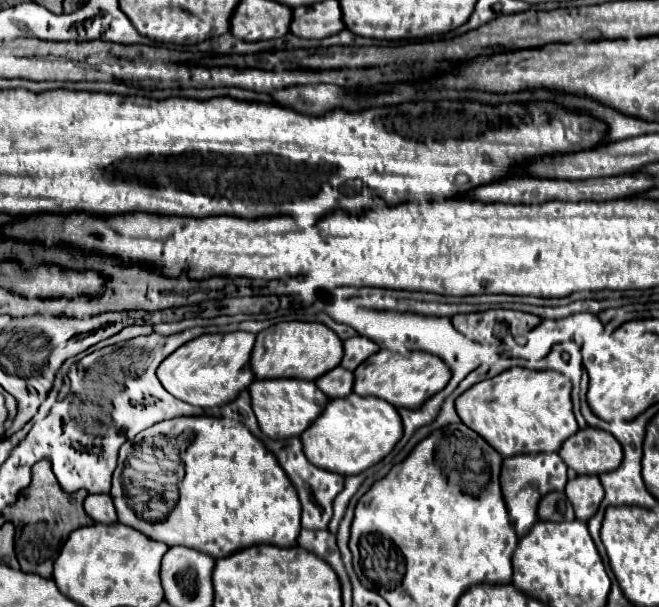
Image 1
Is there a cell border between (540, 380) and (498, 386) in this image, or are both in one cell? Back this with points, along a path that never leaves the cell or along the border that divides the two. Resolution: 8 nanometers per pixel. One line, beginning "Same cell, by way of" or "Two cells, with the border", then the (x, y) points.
Same cell, by way of (519, 386)

